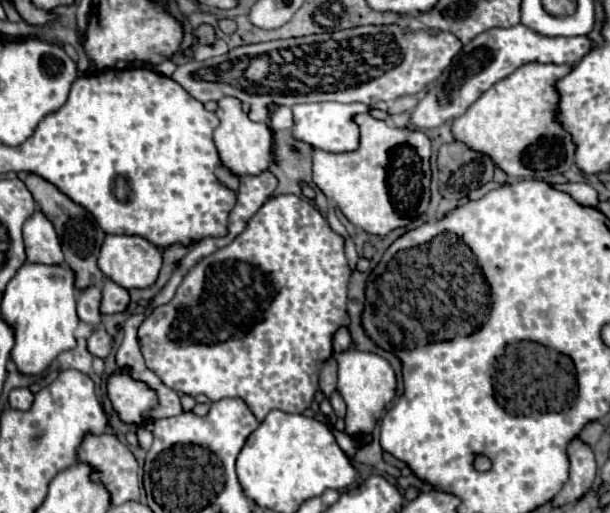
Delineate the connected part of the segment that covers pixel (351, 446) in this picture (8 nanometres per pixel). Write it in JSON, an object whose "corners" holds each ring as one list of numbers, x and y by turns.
{"corners":[[332,430,332,434,336,436,336,440,338,440,340,448,342,448,342,450,344,450,348,456,354,456,354,452,356,452,356,444,354,444,354,440,352,440,348,434,338,432,338,430]]}

